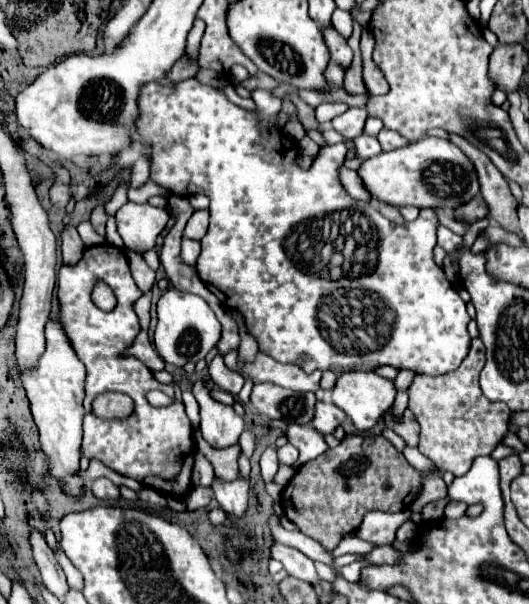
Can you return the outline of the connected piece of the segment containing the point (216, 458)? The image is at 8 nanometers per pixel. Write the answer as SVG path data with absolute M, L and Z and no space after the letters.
M194 430L192 434L192 440L196 444L196 450L200 450L214 466L214 472L216 476L224 478L224 480L234 480L238 476L238 452L240 452L240 446L234 444L230 448L212 448L208 442L204 442L204 438L200 436L198 430Z

